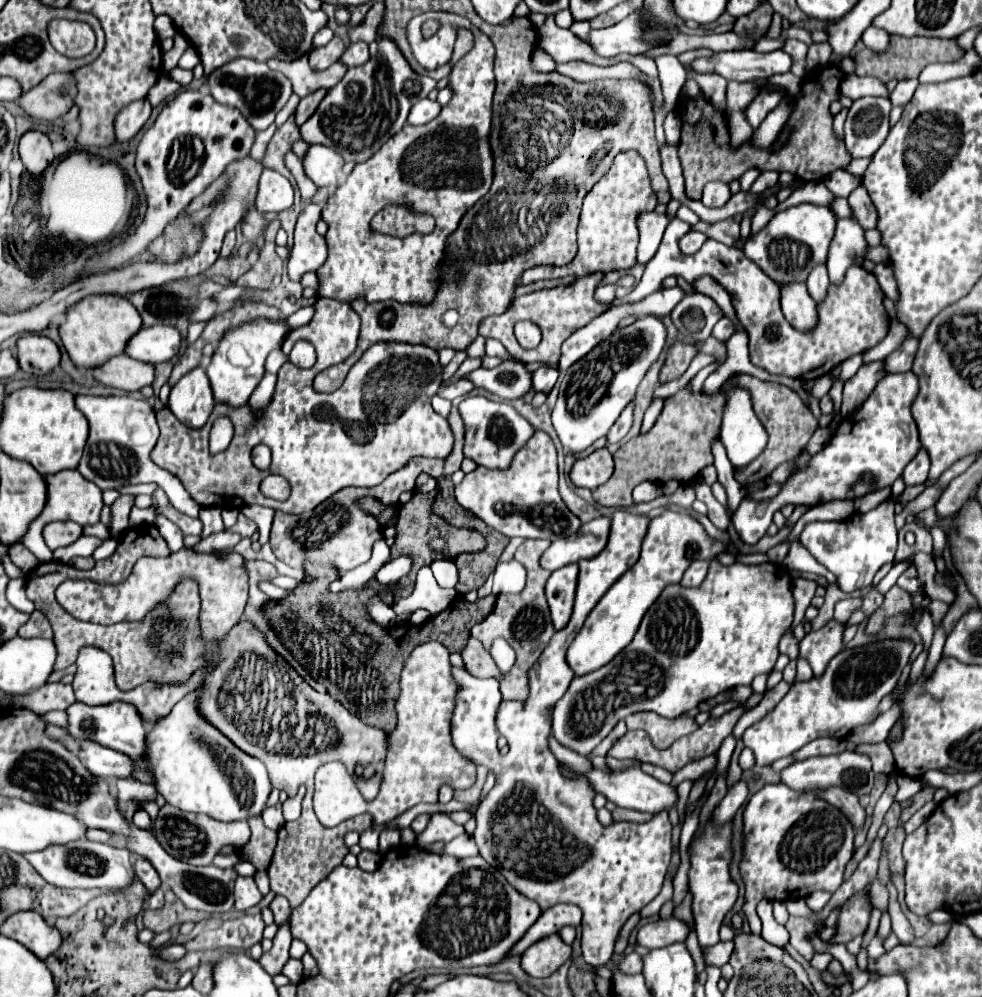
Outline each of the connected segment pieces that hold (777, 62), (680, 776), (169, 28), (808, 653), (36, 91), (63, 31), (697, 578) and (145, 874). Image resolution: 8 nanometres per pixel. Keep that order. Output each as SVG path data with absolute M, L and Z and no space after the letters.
M728 50L718 52L712 58L698 58L692 66L698 72L718 72L726 80L750 82L754 78L770 78L774 74L790 72L792 56L782 50L768 54L754 50Z
M706 756L702 760L696 760L696 762L690 762L686 764L682 770L678 770L674 774L671 785L675 788L685 780L694 780L694 778L700 778L704 772L708 770L714 770L716 766L716 756Z
M164 14L156 16L154 30L156 30L156 34L158 34L160 40L164 40L164 38L172 38L172 36L176 34L176 26L172 24L172 18L170 18L170 16L164 16Z
M832 620L822 630L806 634L798 646L798 658L810 662L815 677L822 676L830 660L842 650L842 632L844 624Z
M50 74L18 98L20 108L38 120L56 120L72 108L76 82L70 74Z
M52 20L48 24L48 36L52 46L68 56L68 58L82 58L94 50L94 32L86 22L72 22L72 20Z
M700 560L700 562L692 562L692 566L684 572L682 578L682 586L700 586L702 580L706 578L706 570L708 570L708 562Z
M138 858L138 860L134 862L134 872L136 872L136 876L140 878L140 882L148 888L148 892L152 892L152 890L156 890L156 888L160 886L160 878L158 878L154 866L148 864L148 860Z

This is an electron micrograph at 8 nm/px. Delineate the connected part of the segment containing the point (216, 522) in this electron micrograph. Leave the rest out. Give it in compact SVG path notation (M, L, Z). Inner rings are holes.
M204 506L200 510L200 520L204 524L204 530L202 530L200 536L210 536L210 534L216 534L216 532L222 532L224 530L220 508L218 506Z

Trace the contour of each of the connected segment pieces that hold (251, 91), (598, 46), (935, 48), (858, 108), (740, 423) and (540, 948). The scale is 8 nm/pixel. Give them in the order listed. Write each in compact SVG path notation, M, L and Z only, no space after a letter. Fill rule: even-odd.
M242 56L240 60L230 60L228 64L216 68L216 72L210 72L204 78L204 84L208 86L214 100L218 100L220 104L238 108L256 132L266 130L274 122L276 114L286 106L292 94L292 84L282 72L270 70L264 62L254 62Z
M636 14L604 30L590 30L588 46L598 56L616 56L624 52L642 54L650 48L646 42L642 42L642 18Z
M892 36L892 44L890 50L884 54L872 54L868 48L862 50L858 56L854 56L858 68L856 74L858 76L876 76L882 82L890 82L890 80L910 80L910 78L918 78L918 74L934 62L958 62L964 56L964 50L958 44L958 38L950 38L950 40L938 40L938 38L926 38L926 36L914 36L914 38L900 38L900 36Z
M864 96L854 100L844 124L844 142L854 158L872 156L890 132L890 98Z
M728 384L724 390L724 398L726 398L726 404L724 404L720 440L728 452L728 458L734 466L734 470L740 470L740 468L746 468L756 456L760 456L760 452L766 448L768 434L752 408L752 398L750 398L748 388L742 388L738 384Z
M552 934L538 940L522 954L522 970L532 978L546 978L554 974L570 954L572 948L564 944L558 934Z

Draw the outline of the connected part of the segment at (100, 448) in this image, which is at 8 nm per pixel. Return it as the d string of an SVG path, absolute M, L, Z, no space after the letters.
M76 396L76 408L86 416L90 424L88 446L78 464L78 472L98 484L102 490L122 488L132 484L156 482L166 490L172 506L188 516L198 516L200 506L184 490L180 480L170 472L164 472L160 466L152 464L150 452L158 440L158 424L152 404L148 400L134 400L130 396Z

